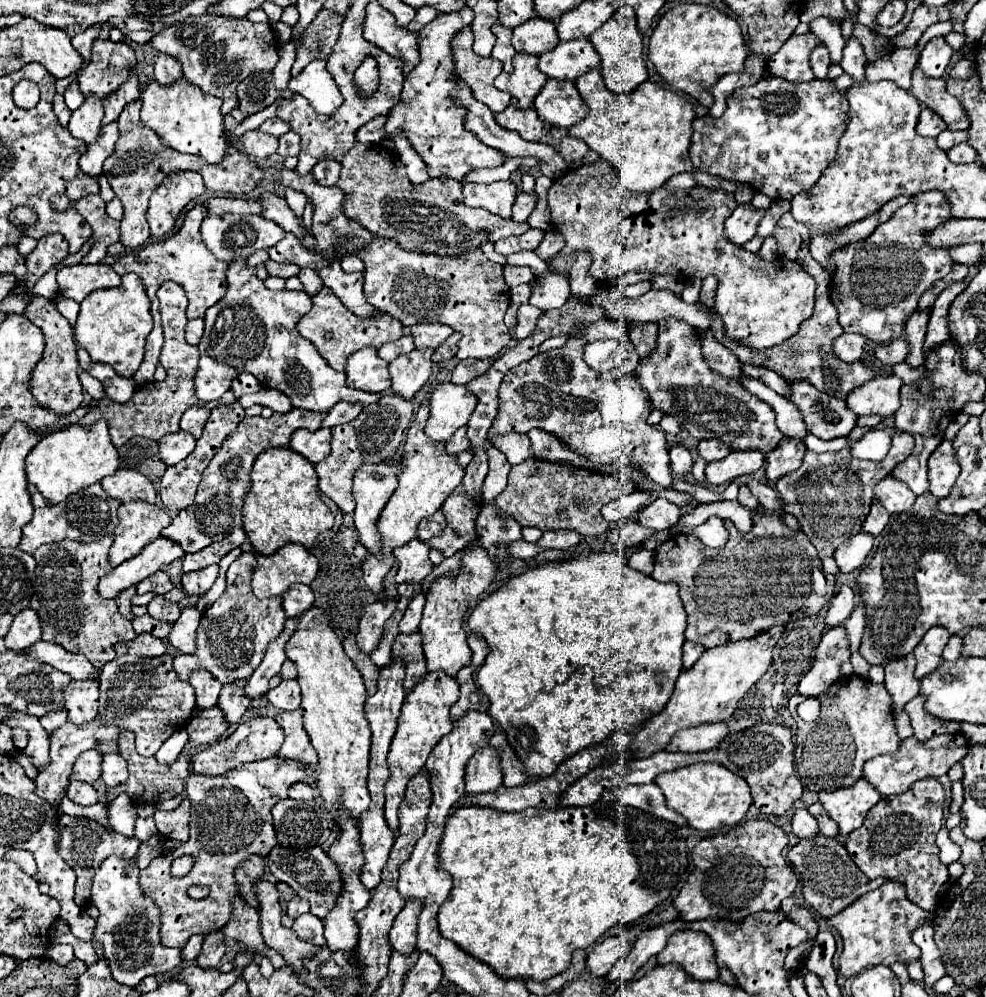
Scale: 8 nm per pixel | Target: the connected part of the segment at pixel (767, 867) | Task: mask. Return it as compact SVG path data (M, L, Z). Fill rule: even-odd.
M748 819L738 829L738 835L714 835L692 849L694 871L674 899L684 921L708 917L738 921L758 911L778 911L782 899L794 893L798 879L786 861L788 835L784 829L766 819Z

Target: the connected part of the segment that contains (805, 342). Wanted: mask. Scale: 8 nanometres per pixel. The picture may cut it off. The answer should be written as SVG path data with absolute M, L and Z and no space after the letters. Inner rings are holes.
M790 212L785 213L780 221L776 224L776 228L791 228L793 230L799 230L802 239L804 239L804 245L798 253L798 263L804 267L804 271L816 279L816 307L814 307L814 315L802 323L798 335L790 337L786 343L778 345L778 347L772 347L772 349L764 349L764 351L754 351L738 341L730 341L726 335L724 335L724 329L722 329L722 321L718 315L712 317L712 323L710 323L710 329L714 331L716 339L726 345L738 359L740 363L746 363L746 365L758 365L758 367L766 367L766 369L772 369L774 373L778 373L784 381L800 381L800 379L806 379L808 383L812 383L818 391L824 391L836 399L846 399L846 395L864 385L866 381L874 379L874 371L862 363L844 363L840 361L834 351L832 351L832 341L844 333L840 323L838 323L838 313L830 301L830 277L828 273L822 269L822 265L818 261L812 259L812 255L808 253L808 243L810 243L810 233L808 233L808 227L806 225L797 222Z

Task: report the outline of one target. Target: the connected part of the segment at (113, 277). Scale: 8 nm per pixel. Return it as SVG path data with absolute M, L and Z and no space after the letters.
M104 263L72 265L58 271L58 293L74 301L82 301L96 289L112 289L120 285L120 275Z

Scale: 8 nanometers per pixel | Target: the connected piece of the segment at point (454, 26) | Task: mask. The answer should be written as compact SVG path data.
M464 7L456 13L444 13L438 15L430 25L424 25L420 31L420 63L412 73L404 79L402 99L400 103L390 111L386 119L386 133L392 137L394 133L404 133L414 151L422 157L422 161L428 167L430 177L450 177L456 181L462 181L464 175L476 169L484 167L500 167L504 161L504 153L498 153L496 149L490 149L478 141L474 133L466 133L464 129L464 117L466 109L458 107L450 99L450 91L456 85L454 75L454 59L450 41L454 33L458 33L462 27L470 25L474 19L472 9Z

